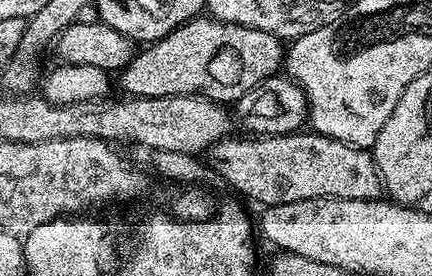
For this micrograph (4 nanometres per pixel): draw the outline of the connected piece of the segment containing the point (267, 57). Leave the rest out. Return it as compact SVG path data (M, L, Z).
M197 16L190 22L182 23L176 30L170 31L167 36L160 38L157 42L145 45L132 59L130 64L124 67L119 75L120 82L124 85L123 93L134 98L169 98L175 94L198 94L202 98L209 98L212 102L221 104L235 104L239 98L246 96L246 92L250 92L250 88L254 88L258 84L262 84L262 80L273 77L277 73L276 70L281 69L282 63L286 58L286 50L282 45L281 39L275 38L270 32L262 32L258 28L246 28L238 24L230 24L229 22L219 22L217 18L211 16Z

